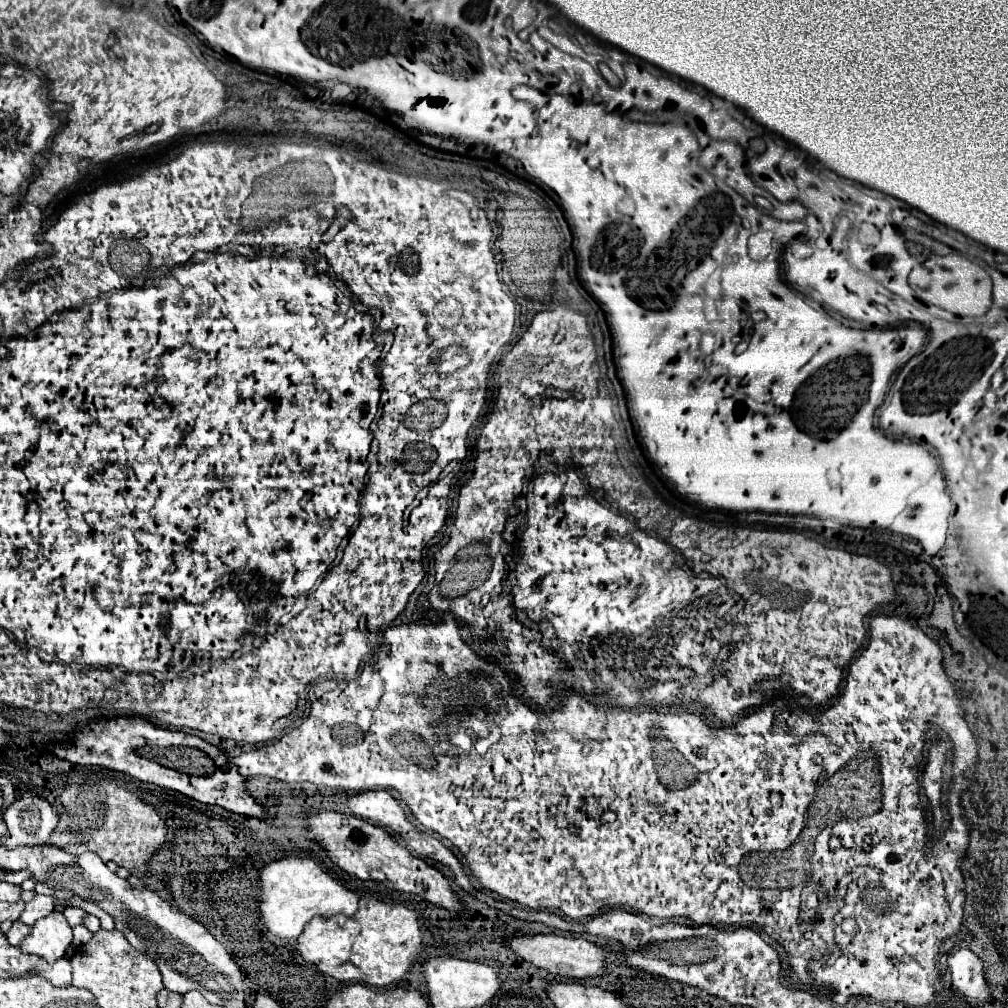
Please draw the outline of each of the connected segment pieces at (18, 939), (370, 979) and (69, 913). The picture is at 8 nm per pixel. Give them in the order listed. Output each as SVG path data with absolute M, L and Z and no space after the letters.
M15 922L15 924L13 924L13 928L11 928L5 936L7 936L9 944L16 946L21 944L25 936L29 934L29 930L31 930L29 926L23 926L21 922Z
M361 898L359 908L353 916L335 914L331 918L311 918L311 922L307 922L307 926L303 928L303 934L299 934L297 938L297 952L307 964L315 964L319 972L339 982L363 982L375 988L383 988L403 978L403 974L421 952L421 938L421 928L413 910L401 904L389 906L375 898Z
M65 908L63 916L67 918L69 926L77 926L77 924L81 924L81 922L83 922L83 916L85 916L85 910L81 910L81 908Z

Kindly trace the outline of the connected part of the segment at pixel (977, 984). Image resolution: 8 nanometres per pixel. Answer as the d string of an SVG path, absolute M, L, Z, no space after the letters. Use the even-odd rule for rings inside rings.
M953 950L949 954L949 972L951 984L975 1000L989 1000L991 986L983 976L983 962L971 950Z

